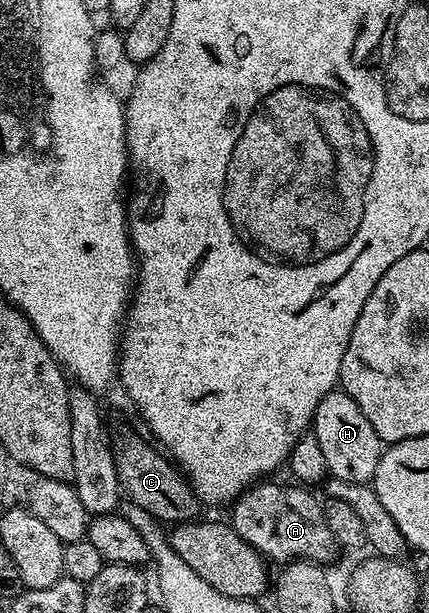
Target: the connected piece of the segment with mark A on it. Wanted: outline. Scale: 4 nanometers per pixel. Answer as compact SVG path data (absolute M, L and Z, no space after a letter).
M262 481L242 492L232 504L234 512L228 522L252 549L262 554L263 559L285 565L295 559L311 559L314 563L329 564L336 552L336 544L326 524L323 504L313 495L313 490L302 485L285 487L282 483Z

